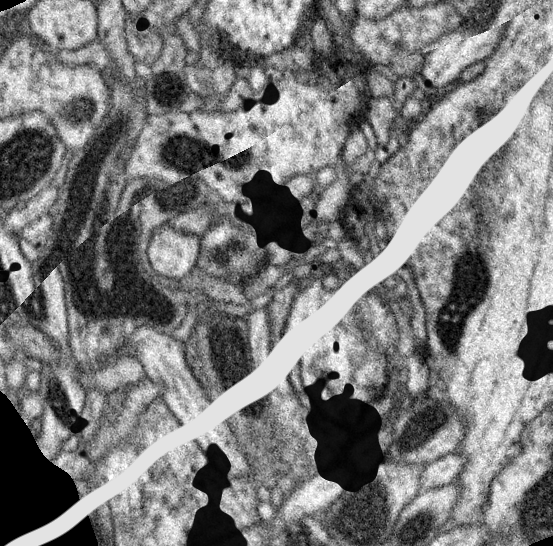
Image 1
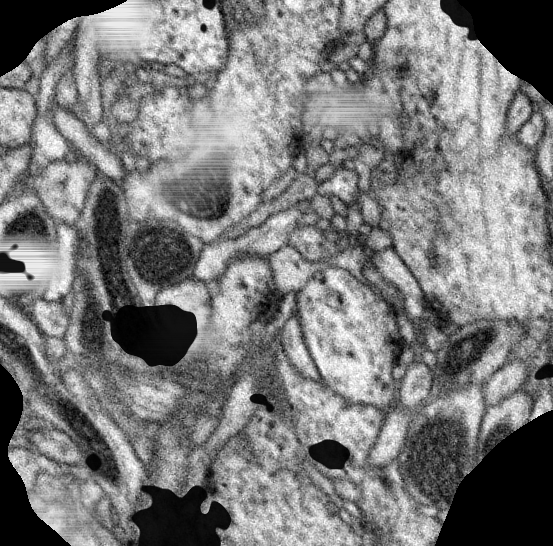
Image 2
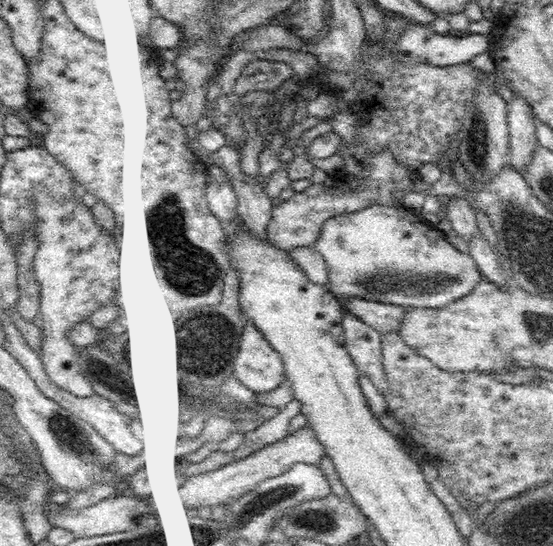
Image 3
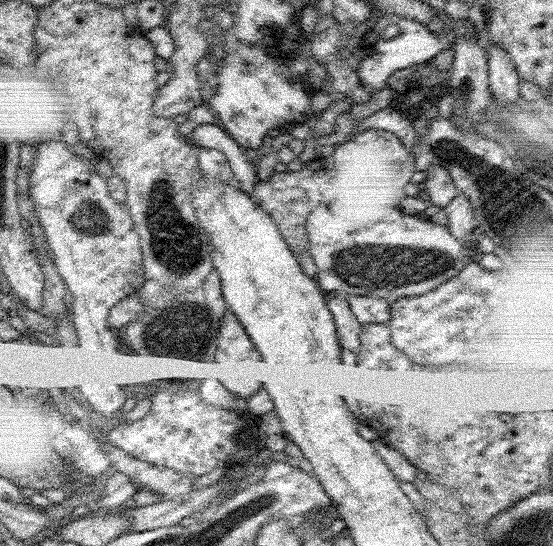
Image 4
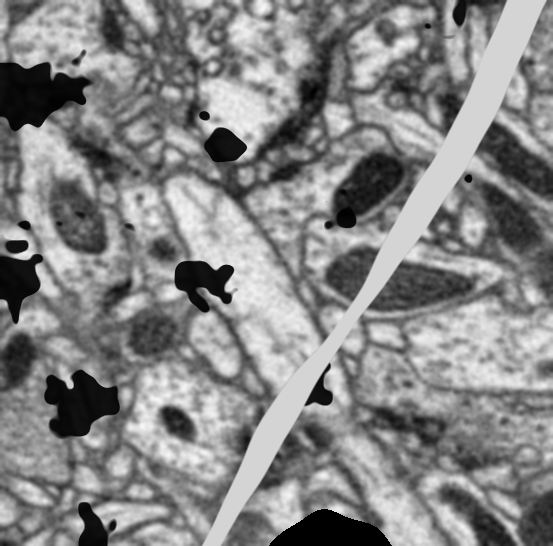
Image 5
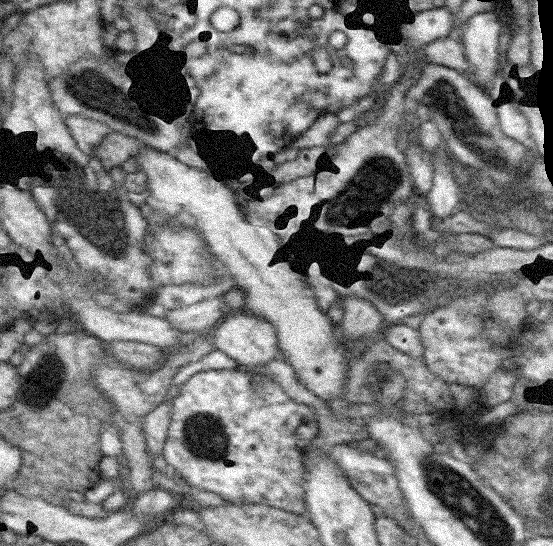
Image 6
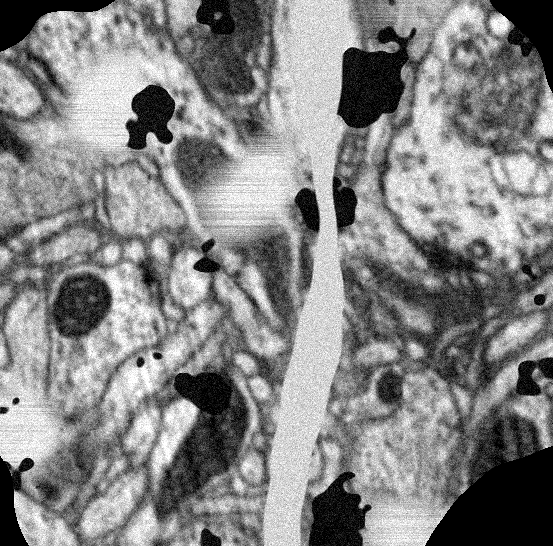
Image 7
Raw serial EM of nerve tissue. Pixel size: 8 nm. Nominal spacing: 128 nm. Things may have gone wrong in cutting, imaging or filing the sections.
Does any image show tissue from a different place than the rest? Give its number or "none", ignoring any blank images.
none

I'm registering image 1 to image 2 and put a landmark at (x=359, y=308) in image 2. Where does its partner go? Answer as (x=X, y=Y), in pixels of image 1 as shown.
(x=360, y=339)

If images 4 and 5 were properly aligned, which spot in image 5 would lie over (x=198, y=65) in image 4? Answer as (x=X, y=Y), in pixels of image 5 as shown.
(x=183, y=77)

